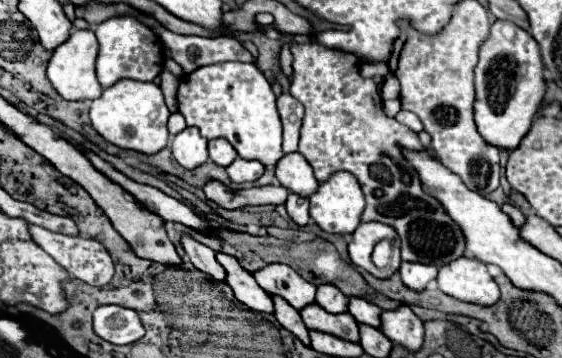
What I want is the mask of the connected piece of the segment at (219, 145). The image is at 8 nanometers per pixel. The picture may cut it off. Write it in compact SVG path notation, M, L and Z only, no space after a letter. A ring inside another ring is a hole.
M224 138L210 140L208 154L210 154L210 160L220 166L228 166L238 156L238 152L232 148L232 144L228 144L228 140L224 140Z

